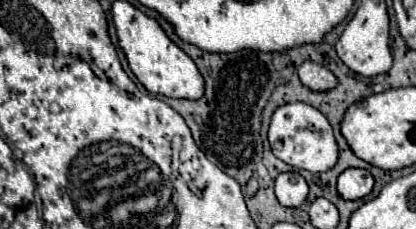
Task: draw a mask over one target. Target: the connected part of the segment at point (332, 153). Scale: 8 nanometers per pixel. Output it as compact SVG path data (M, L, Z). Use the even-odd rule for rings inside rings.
M287 103L273 113L269 125L269 143L275 157L311 173L329 171L331 167L335 167L339 157L339 145L327 117L307 103Z

